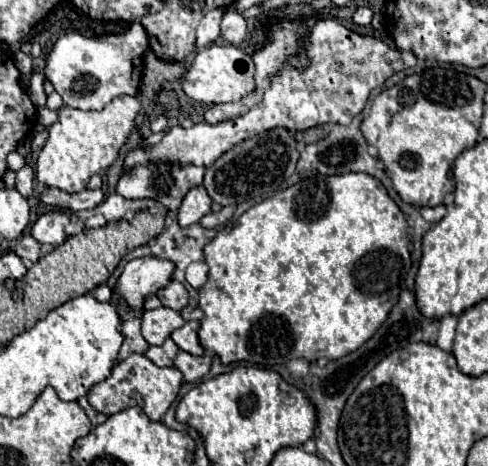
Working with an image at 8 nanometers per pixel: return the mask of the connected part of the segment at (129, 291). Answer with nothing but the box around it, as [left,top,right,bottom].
[116,257,174,309]

